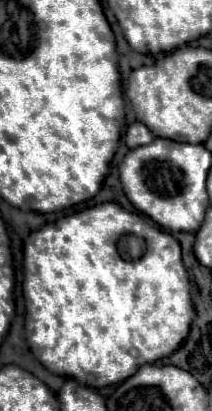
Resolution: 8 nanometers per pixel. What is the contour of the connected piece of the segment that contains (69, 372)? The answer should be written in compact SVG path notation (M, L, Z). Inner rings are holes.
M105 202L105 204L88 207L85 210L73 213L73 216L57 220L53 226L41 228L39 232L35 232L27 240L25 256L27 256L27 264L23 260L23 270L27 270L27 274L25 274L27 278L23 280L23 296L25 296L25 308L27 308L27 314L25 314L25 336L27 336L27 344L29 344L31 352L33 352L33 356L53 374L59 374L59 376L65 374L65 376L69 376L69 378L73 378L73 380L89 386L89 388L105 388L109 384L123 382L125 378L129 378L129 374L135 374L139 366L153 364L159 358L165 358L165 356L173 354L173 350L177 350L177 346L189 334L189 326L191 326L191 320L195 316L195 310L193 310L193 302L191 302L189 276L187 276L187 270L185 270L185 266L181 262L181 246L179 246L179 242L173 236L169 236L167 232L163 232L157 226L149 224L147 220L143 220L143 216L133 214L133 212L129 214L127 210L123 210L115 202ZM125 234L135 234L135 236L145 240L145 252L135 260L125 260L117 252L117 242Z

